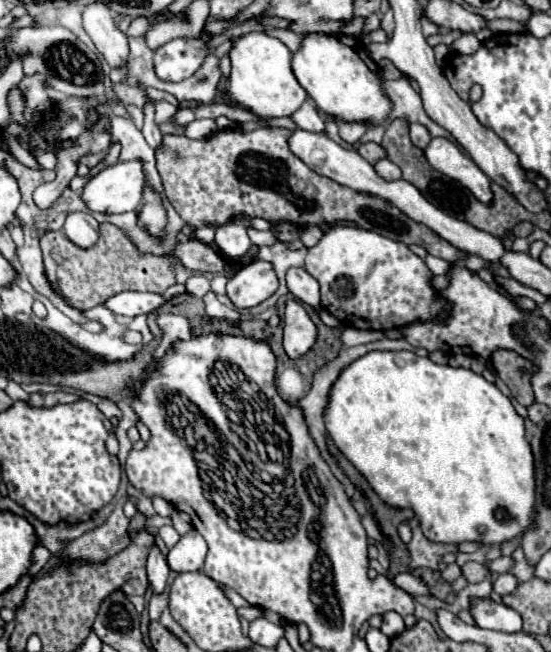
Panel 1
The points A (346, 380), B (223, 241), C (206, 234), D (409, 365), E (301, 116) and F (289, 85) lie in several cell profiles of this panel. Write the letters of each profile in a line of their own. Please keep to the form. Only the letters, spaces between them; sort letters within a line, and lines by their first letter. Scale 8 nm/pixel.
A D
B
C
E
F

